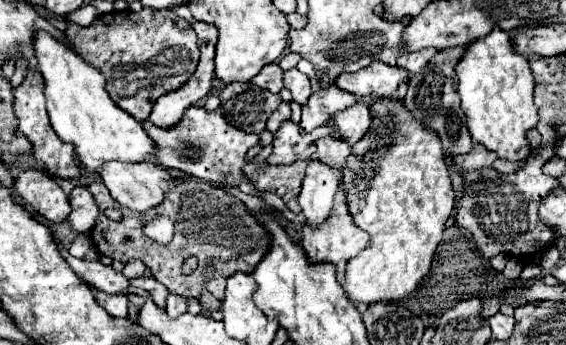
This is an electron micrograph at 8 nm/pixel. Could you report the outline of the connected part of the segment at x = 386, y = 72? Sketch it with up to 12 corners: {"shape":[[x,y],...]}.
{"shape":[[381,61],[341,73],[335,85],[357,97],[393,95],[407,79]]}

